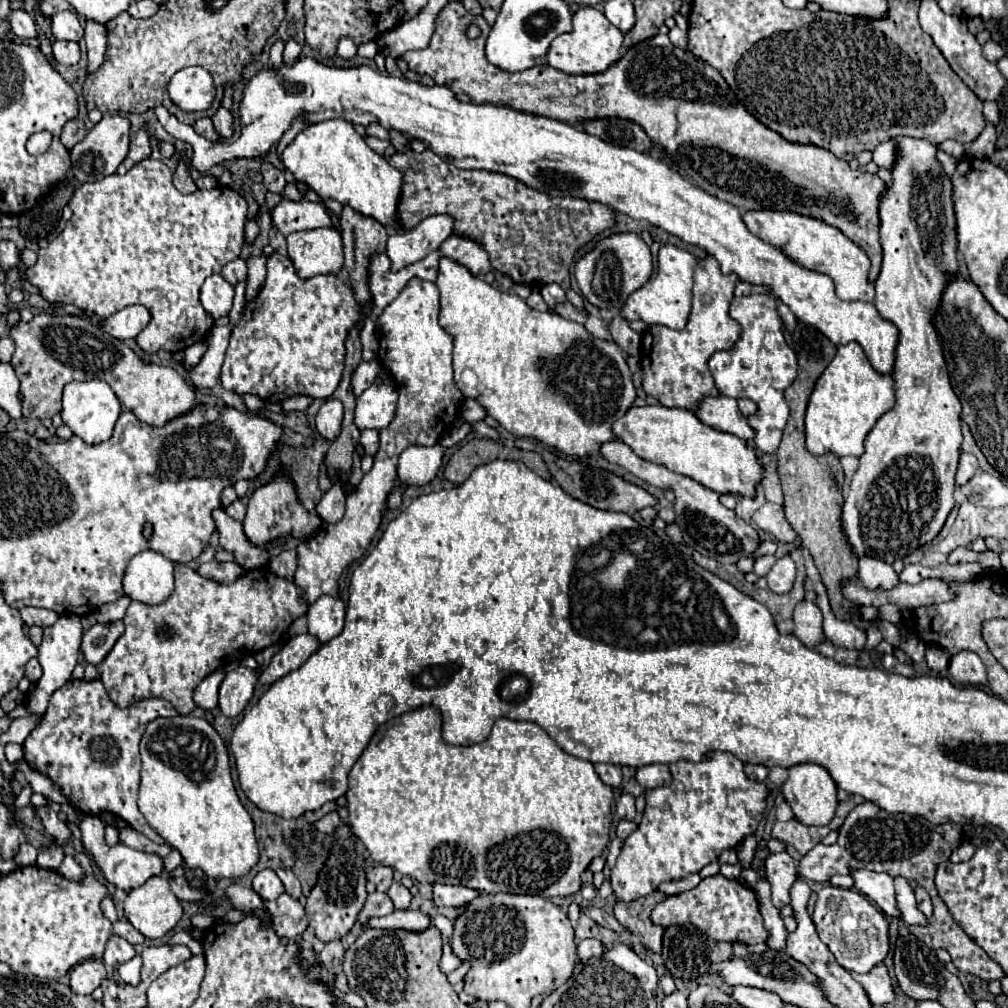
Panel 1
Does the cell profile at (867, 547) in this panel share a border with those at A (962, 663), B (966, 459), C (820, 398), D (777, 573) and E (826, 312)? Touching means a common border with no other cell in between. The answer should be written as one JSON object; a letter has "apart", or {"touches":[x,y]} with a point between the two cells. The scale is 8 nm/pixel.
{"A":"apart","B":{"touches":[956,468]},"C":{"touches":[881,416]},"D":"apart","E":{"touches":[896,328]}}

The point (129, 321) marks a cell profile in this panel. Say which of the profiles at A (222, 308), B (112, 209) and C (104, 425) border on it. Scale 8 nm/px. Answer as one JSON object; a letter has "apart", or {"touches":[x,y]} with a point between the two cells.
{"A":"apart","B":{"touches":[135,304]},"C":"apart"}

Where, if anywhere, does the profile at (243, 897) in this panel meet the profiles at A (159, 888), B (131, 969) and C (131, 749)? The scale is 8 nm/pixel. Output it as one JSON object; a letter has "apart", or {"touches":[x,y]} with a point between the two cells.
{"A":"apart","B":"apart","C":"apart"}

